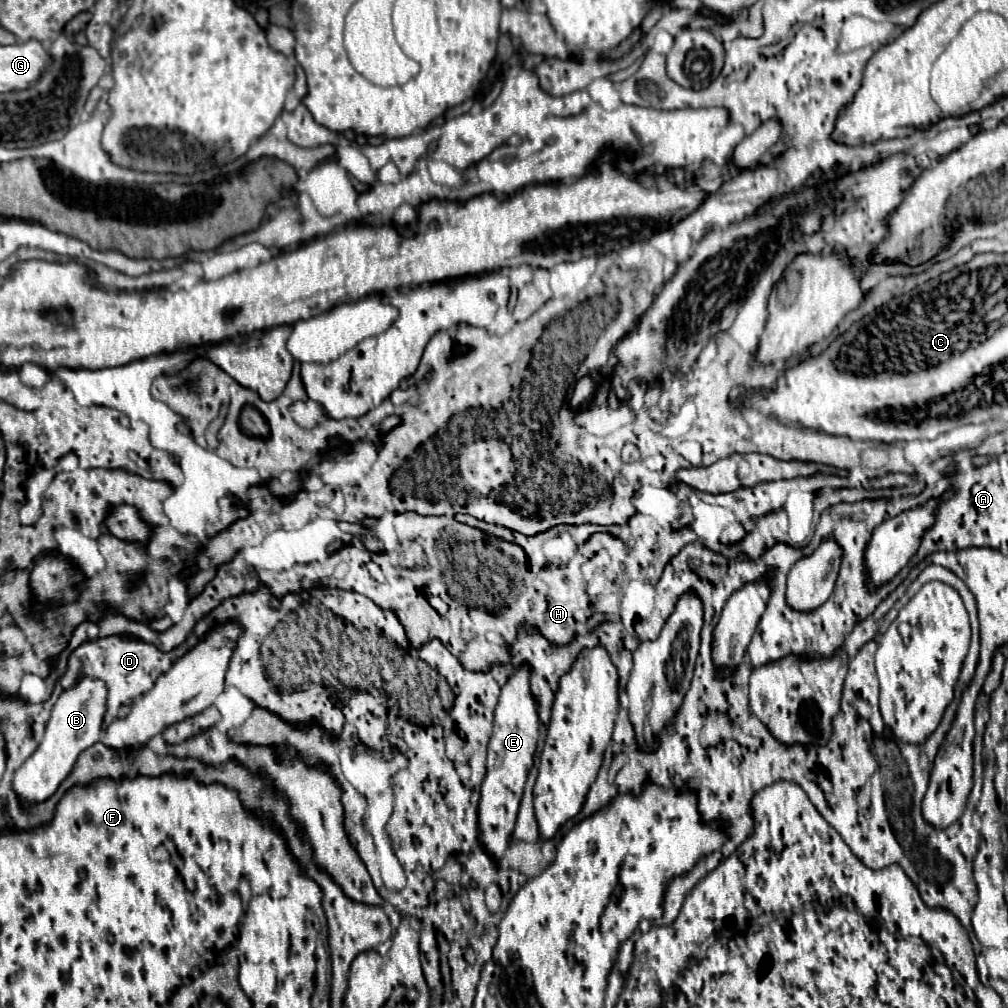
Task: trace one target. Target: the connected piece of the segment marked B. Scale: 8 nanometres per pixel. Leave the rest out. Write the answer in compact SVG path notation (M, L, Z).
M89 677L79 679L79 683L73 689L61 693L59 701L53 707L43 741L39 743L35 753L15 771L13 777L13 791L25 809L33 803L47 801L57 791L61 781L71 773L77 757L101 739L105 695L107 695L105 683Z

